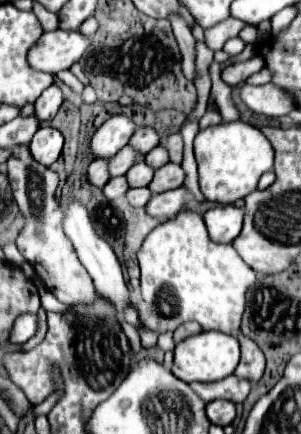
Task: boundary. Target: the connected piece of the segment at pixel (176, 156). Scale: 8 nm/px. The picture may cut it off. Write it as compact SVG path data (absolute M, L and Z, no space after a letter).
M169 134L167 140L165 140L165 148L169 148L169 162L181 164L181 158L183 158L181 134Z

